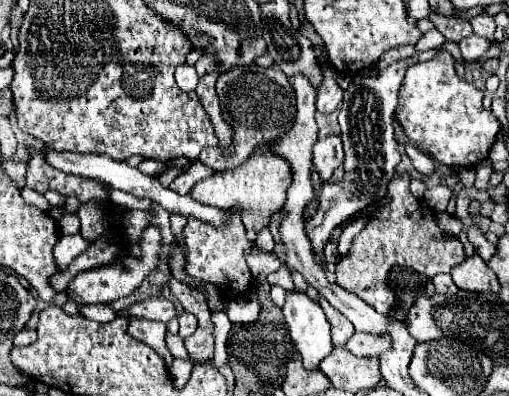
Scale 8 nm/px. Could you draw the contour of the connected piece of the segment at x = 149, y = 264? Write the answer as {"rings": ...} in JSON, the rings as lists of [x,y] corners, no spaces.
{"rings":[[[146,227],[144,235],[142,235],[142,241],[140,241],[140,247],[142,247],[142,259],[140,261],[132,259],[124,249],[124,255],[118,259],[118,263],[98,267],[98,269],[90,269],[90,271],[80,271],[66,287],[68,297],[72,301],[80,303],[80,305],[90,305],[90,303],[112,303],[112,301],[116,301],[120,297],[130,295],[144,281],[144,277],[156,267],[160,241],[162,241],[160,231],[156,227]]]}

